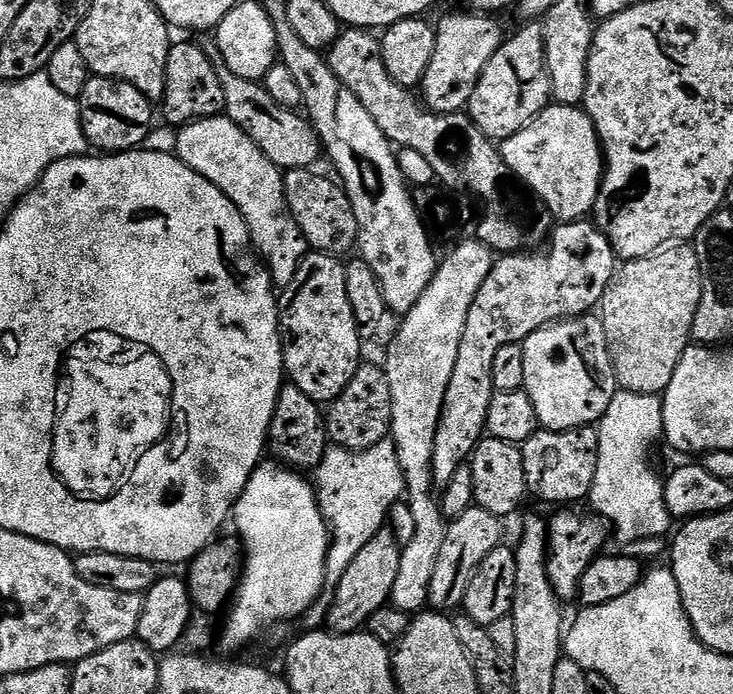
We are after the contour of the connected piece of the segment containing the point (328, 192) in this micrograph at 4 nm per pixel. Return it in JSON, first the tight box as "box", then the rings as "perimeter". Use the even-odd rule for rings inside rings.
{"box":[284,168,360,257],"perimeter":[[[289,168],[284,172],[286,202],[294,214],[294,222],[298,222],[306,238],[309,249],[343,257],[344,252],[351,248],[353,251],[357,247],[360,238],[358,218],[354,218],[354,206],[350,206],[350,198],[344,193],[343,187],[331,175],[323,176],[316,171],[312,168]]]}

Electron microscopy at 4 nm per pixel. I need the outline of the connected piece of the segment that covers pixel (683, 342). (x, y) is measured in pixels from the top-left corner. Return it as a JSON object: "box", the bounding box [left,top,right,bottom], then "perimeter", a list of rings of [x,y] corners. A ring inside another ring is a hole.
{"box":[598,242,704,396],"perimeter":[[[688,242],[665,246],[651,256],[629,260],[617,267],[610,286],[598,305],[598,315],[606,330],[606,342],[614,366],[616,383],[625,392],[660,396],[670,386],[674,370],[678,370],[682,354],[690,346],[694,318],[702,302],[704,275],[695,247]]]}

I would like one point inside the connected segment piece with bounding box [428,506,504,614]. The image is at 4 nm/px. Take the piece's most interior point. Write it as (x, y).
(470, 538)

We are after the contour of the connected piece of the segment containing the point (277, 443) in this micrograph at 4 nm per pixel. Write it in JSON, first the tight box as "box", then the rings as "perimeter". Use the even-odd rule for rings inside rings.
{"box":[267,382,330,474],"perimeter":[[[286,382],[281,386],[278,402],[272,415],[272,425],[268,431],[267,447],[281,465],[308,474],[319,467],[330,447],[328,421],[321,405],[315,404],[298,386]]]}

